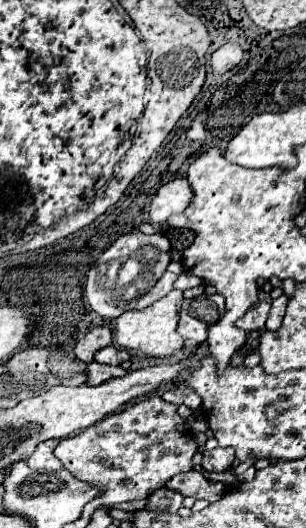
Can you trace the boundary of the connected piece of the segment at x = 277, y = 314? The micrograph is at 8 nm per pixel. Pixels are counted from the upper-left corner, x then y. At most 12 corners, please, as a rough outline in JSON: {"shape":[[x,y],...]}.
{"shape":[[285,294],[271,302],[267,330],[279,330],[285,318]]}

